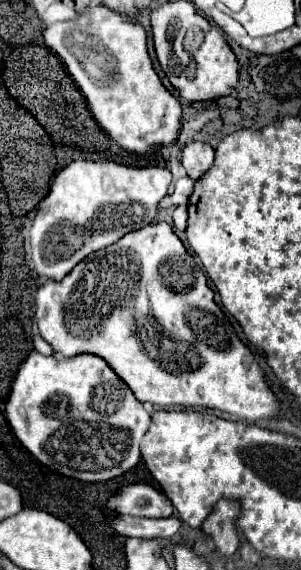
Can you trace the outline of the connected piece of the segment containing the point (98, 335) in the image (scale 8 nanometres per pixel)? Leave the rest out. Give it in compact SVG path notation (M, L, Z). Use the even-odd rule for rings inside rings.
M166 222L144 226L144 228L136 230L136 232L126 234L118 242L106 246L104 250L92 252L88 258L84 258L80 264L76 264L76 268L72 268L72 272L60 282L54 282L54 280L44 282L38 288L38 296L36 296L36 304L34 306L36 306L36 322L38 322L38 328L40 328L40 334L54 348L54 352L62 352L66 358L72 358L72 356L78 356L78 354L96 354L96 356L104 358L108 362L108 366L128 384L128 388L134 392L134 396L140 402L150 402L150 404L161 407L194 408L194 406L202 406L202 408L214 408L214 410L222 410L222 412L234 414L234 416L250 420L250 422L270 420L280 410L274 394L270 392L270 388L264 382L260 366L252 360L250 350L236 336L236 332L234 332L232 324L228 322L228 318L224 316L224 312L216 306L214 292L208 288L204 272L194 262L194 258L186 252L182 240L174 234L172 226L166 224Z

